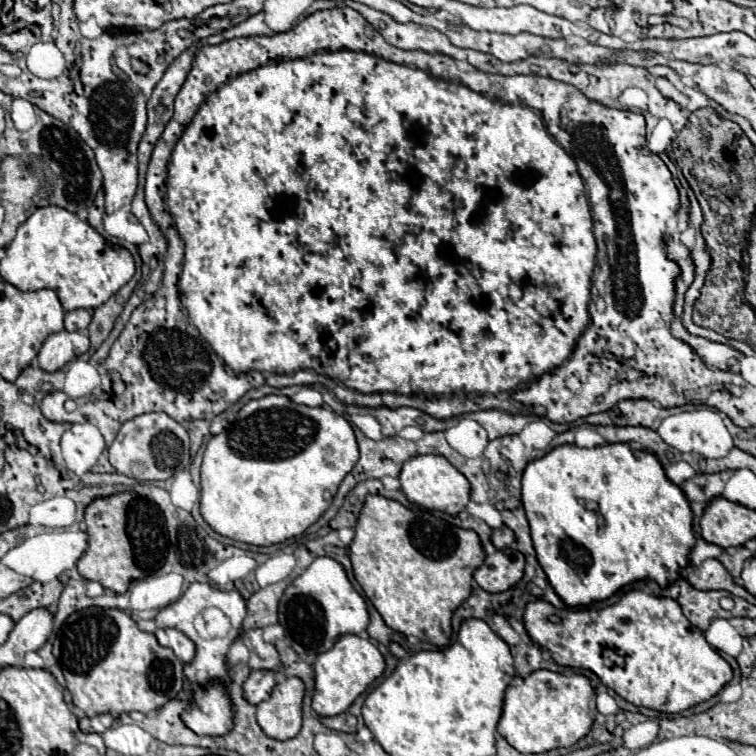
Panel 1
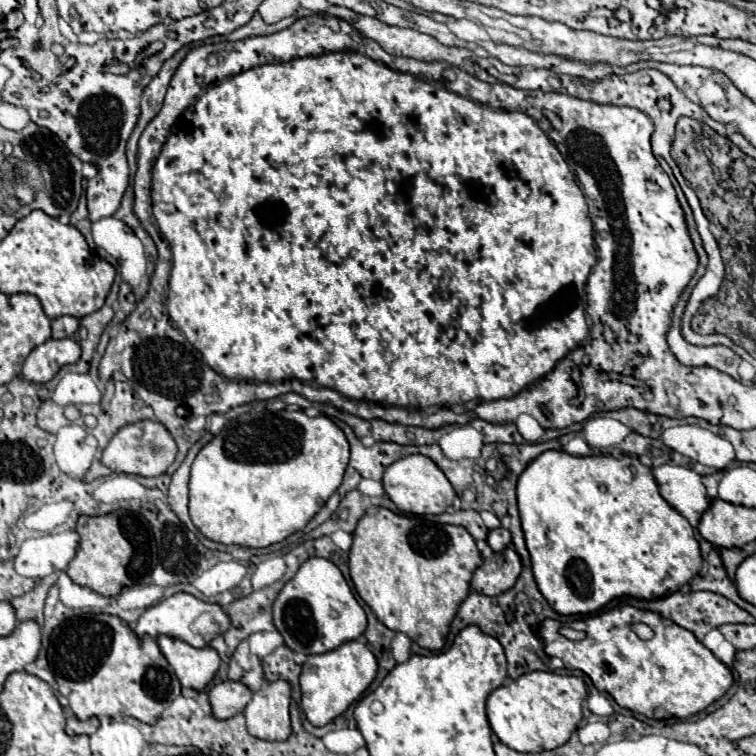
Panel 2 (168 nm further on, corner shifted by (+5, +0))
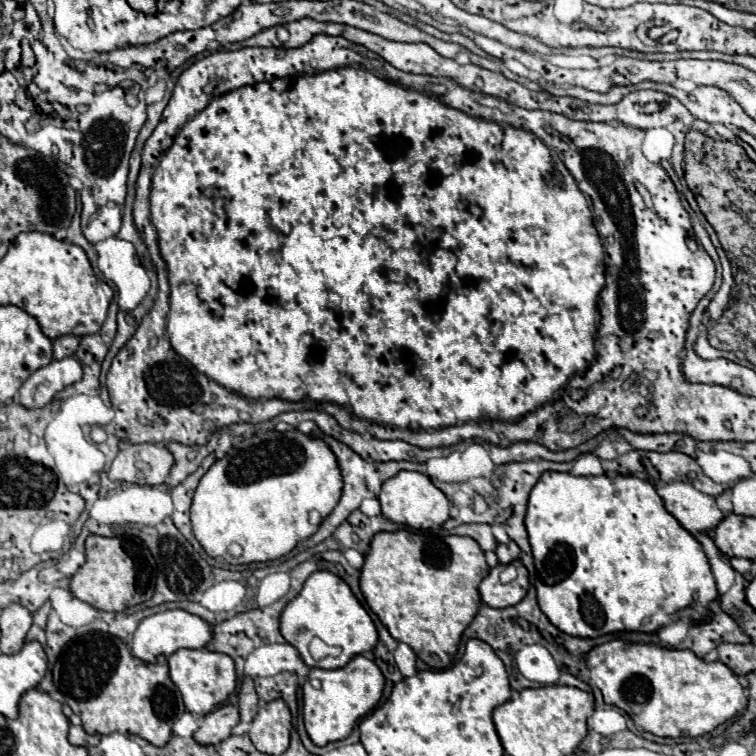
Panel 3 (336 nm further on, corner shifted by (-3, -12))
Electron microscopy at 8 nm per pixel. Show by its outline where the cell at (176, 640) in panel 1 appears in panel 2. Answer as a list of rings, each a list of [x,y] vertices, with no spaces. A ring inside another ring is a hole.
[[[160,636],[158,646],[184,688],[202,692],[220,668],[220,656],[210,646],[194,648],[170,636]]]

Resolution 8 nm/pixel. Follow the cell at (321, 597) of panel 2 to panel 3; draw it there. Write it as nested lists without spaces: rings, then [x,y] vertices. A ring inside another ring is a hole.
[[[318,570],[318,572],[310,574],[310,578],[304,582],[300,594],[292,602],[288,602],[288,606],[284,608],[284,612],[280,616],[280,632],[282,632],[284,640],[300,652],[302,660],[308,666],[328,668],[328,670],[342,668],[344,664],[348,664],[350,658],[372,650],[378,642],[376,626],[374,626],[372,618],[368,616],[368,612],[364,610],[364,606],[356,600],[350,586],[328,570]],[[314,636],[322,638],[330,646],[340,646],[342,654],[338,658],[314,660],[308,652],[308,646]]]

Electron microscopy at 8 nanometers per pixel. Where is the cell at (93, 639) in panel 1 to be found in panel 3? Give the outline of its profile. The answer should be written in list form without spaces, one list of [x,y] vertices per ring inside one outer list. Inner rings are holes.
[[[90,632],[84,636],[78,636],[70,640],[58,662],[52,668],[54,674],[54,684],[56,688],[64,694],[66,704],[82,718],[82,726],[88,734],[112,734],[112,732],[122,732],[122,734],[136,734],[150,744],[164,746],[170,736],[172,736],[172,724],[180,718],[180,714],[186,710],[180,690],[168,676],[168,662],[164,656],[158,656],[154,664],[148,664],[136,656],[132,656],[130,646],[112,634],[104,632]]]

